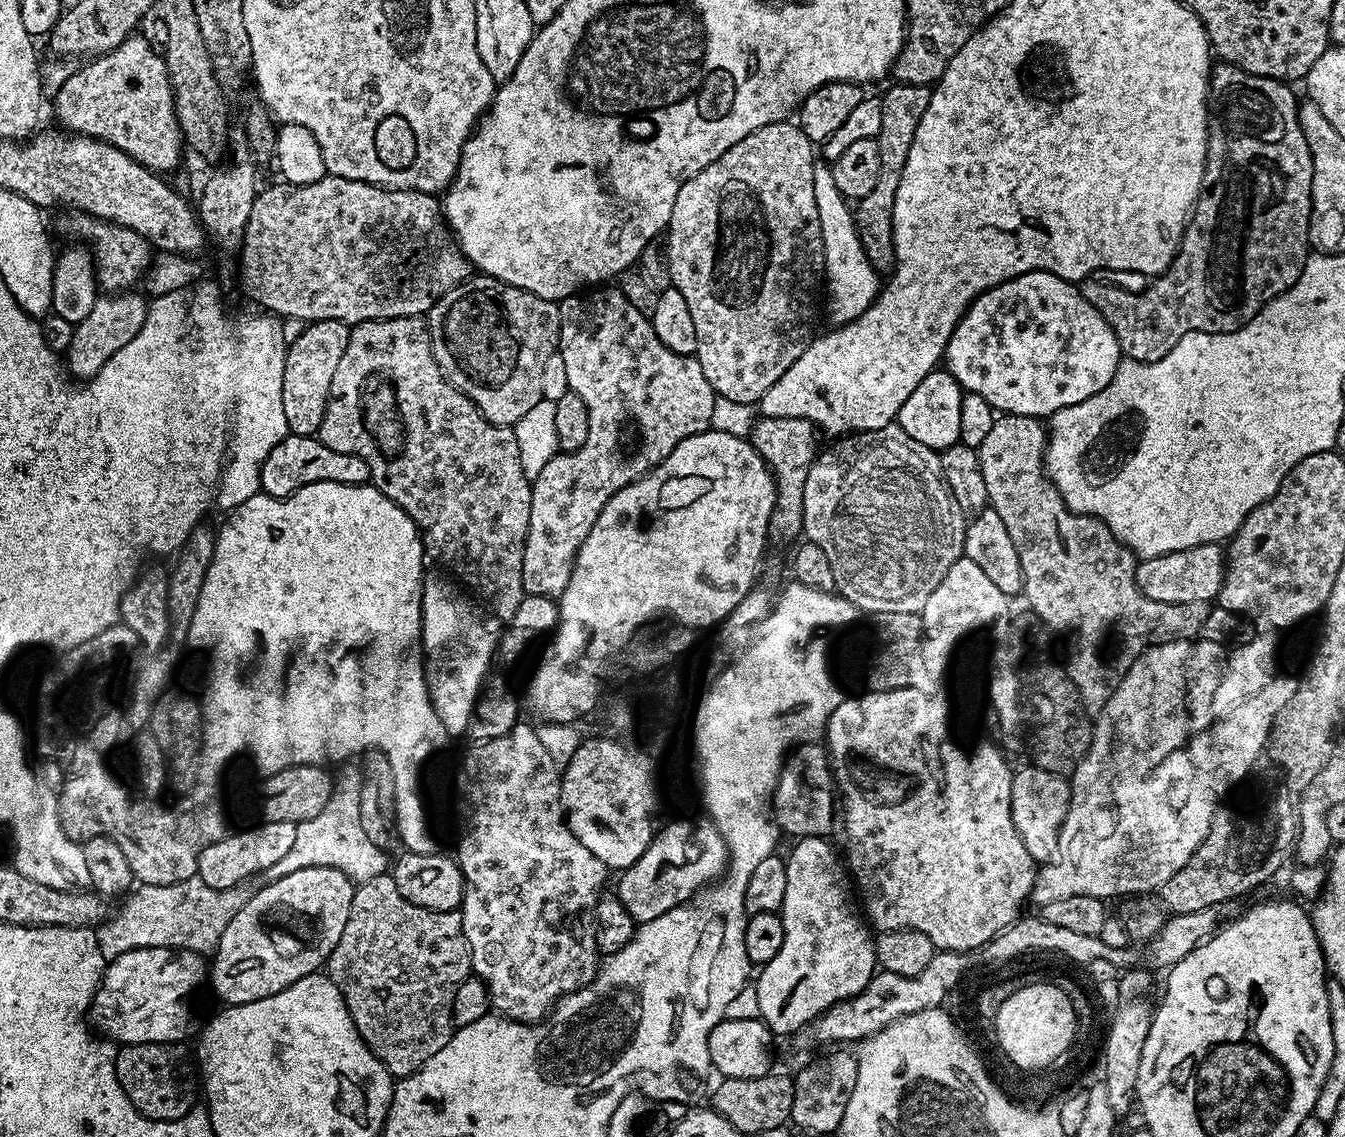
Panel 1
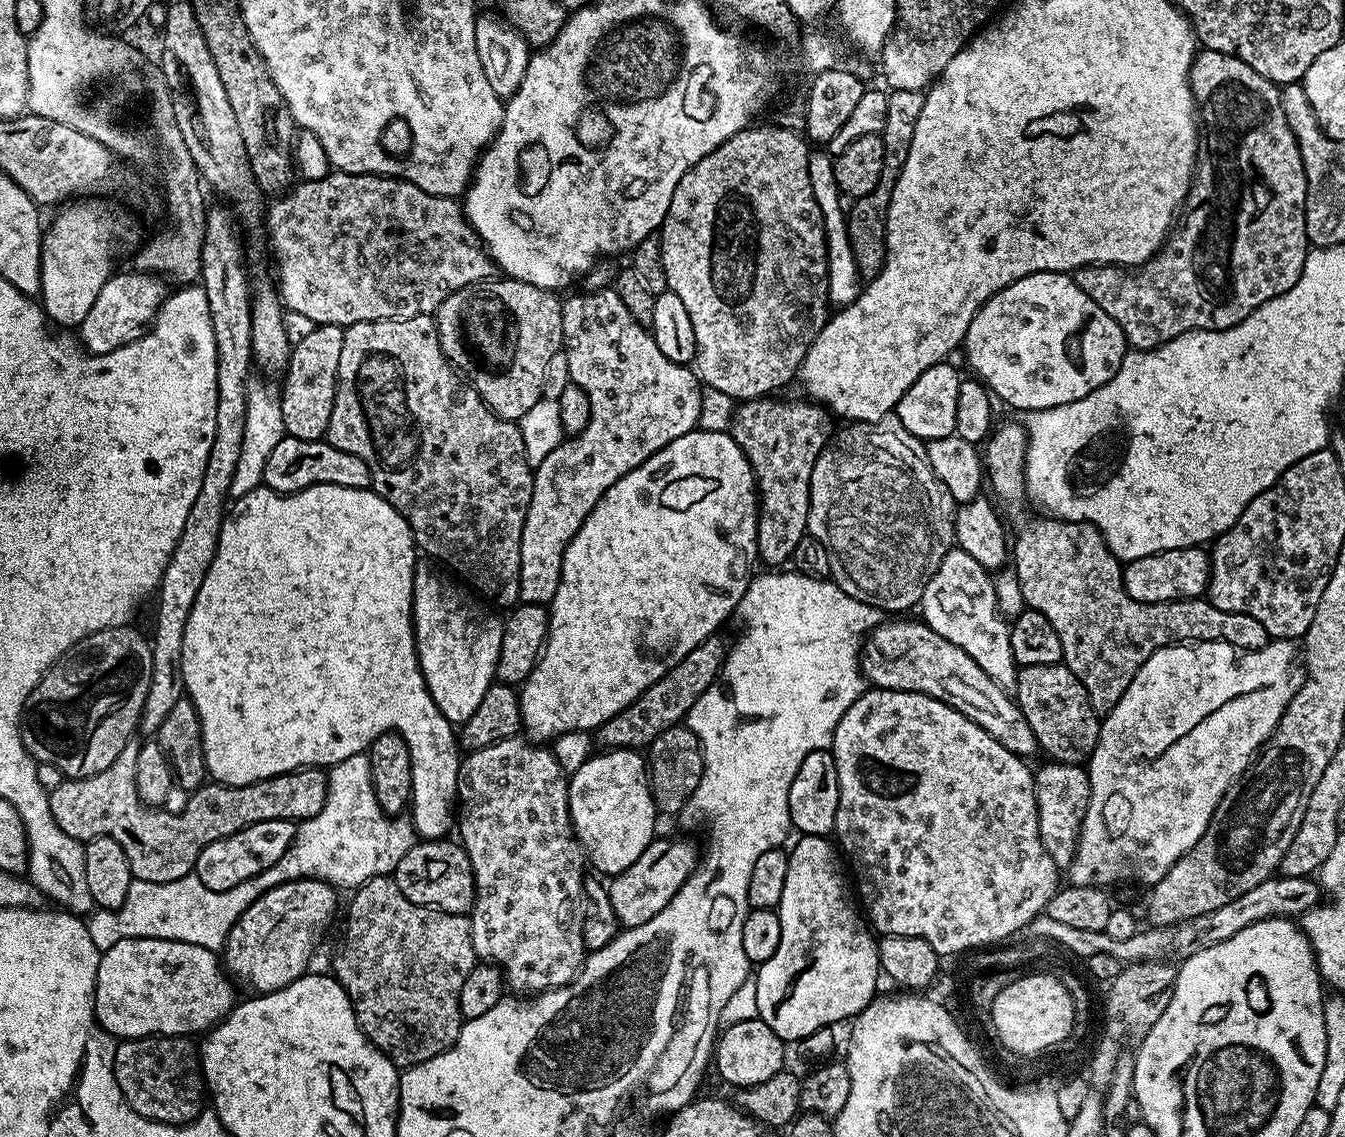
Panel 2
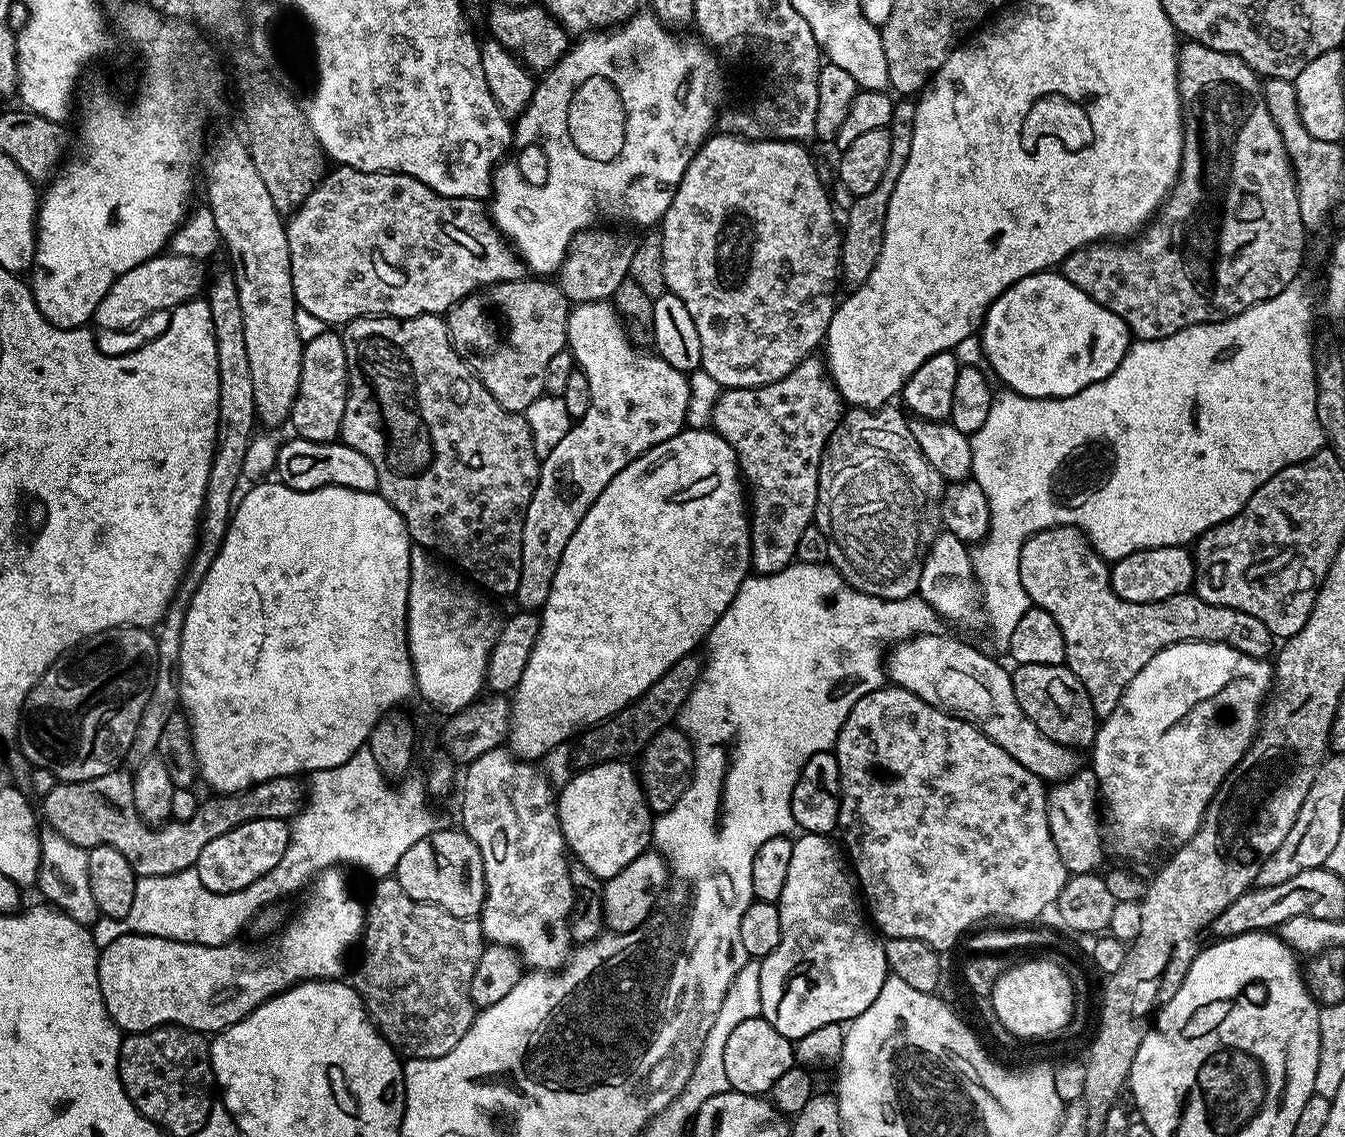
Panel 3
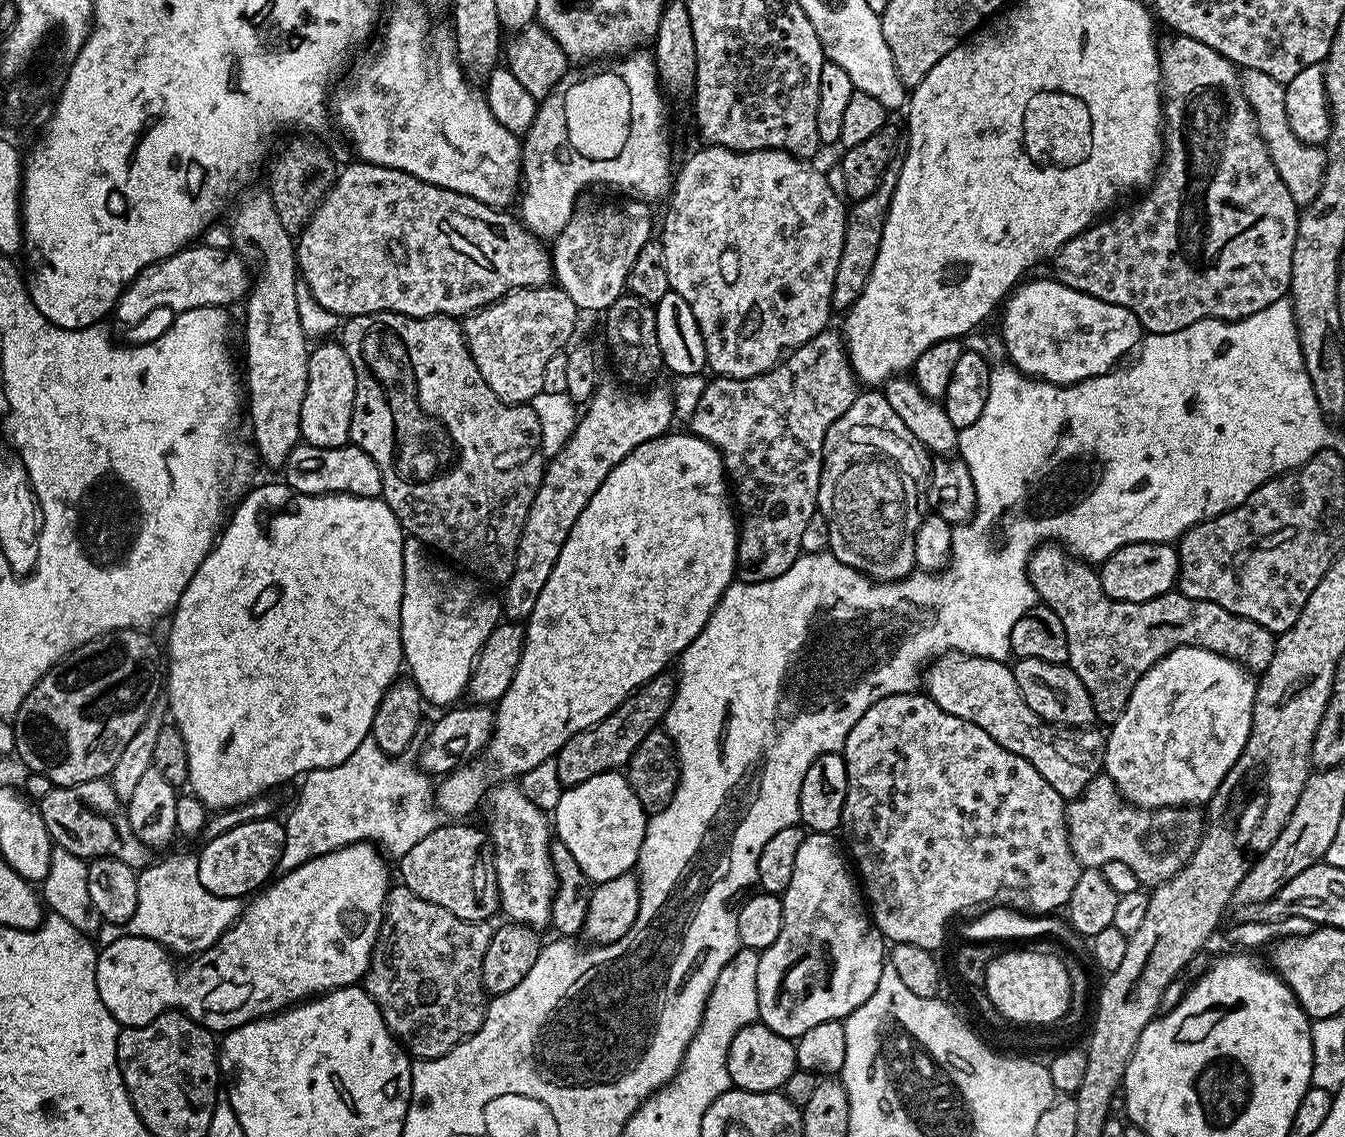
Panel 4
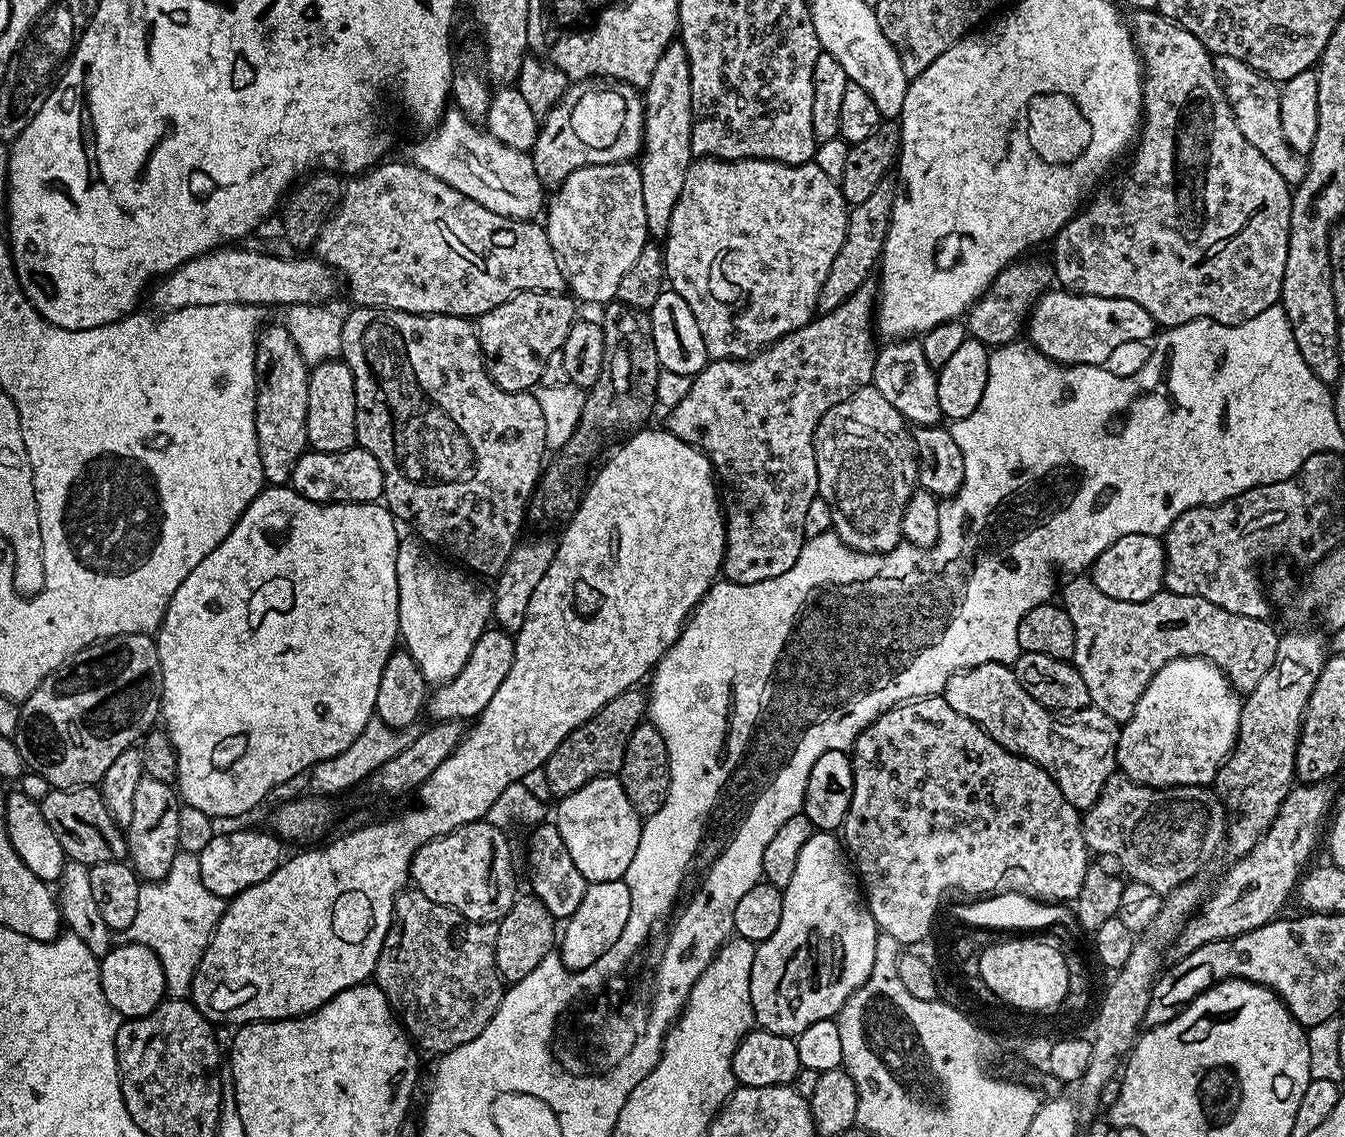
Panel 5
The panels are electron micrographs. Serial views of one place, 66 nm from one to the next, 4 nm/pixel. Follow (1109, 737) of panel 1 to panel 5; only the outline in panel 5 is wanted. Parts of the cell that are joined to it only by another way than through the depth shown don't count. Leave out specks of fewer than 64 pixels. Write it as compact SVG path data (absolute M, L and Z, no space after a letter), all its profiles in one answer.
M1183 656L1162 666L1162 670L1154 674L1150 686L1146 686L1142 698L1138 698L1132 717L1120 728L1120 741L1116 747L1119 771L1135 784L1145 784L1147 788L1211 785L1220 772L1220 765L1236 745L1241 703L1232 683L1209 660Z

